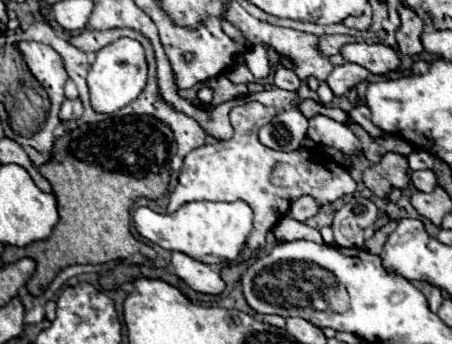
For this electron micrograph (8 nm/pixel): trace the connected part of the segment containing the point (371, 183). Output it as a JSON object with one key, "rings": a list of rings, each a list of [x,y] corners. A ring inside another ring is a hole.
{"rings":[[[386,153],[376,165],[364,169],[364,185],[380,199],[386,199],[394,187],[408,187],[408,161],[398,153]]]}

